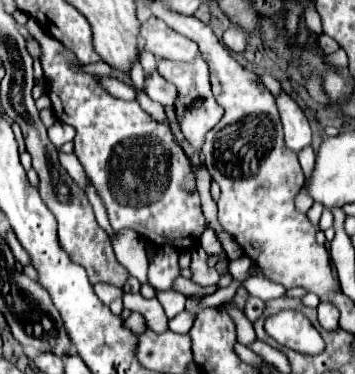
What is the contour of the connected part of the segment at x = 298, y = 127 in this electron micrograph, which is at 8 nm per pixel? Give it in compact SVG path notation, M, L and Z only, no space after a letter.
M284 90L276 96L276 106L284 124L286 146L292 148L294 152L300 152L304 146L310 144L310 136L312 136L308 118L304 116L298 102L292 96L288 96Z

